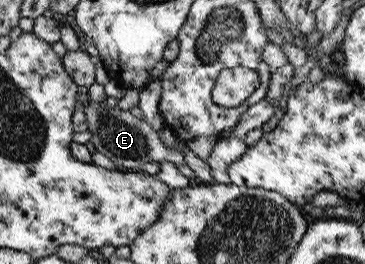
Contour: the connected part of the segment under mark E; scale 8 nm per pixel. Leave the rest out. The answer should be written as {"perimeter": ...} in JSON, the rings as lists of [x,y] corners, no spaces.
{"perimeter":[[[92,84],[87,87],[83,113],[88,132],[90,132],[90,144],[94,150],[104,154],[112,164],[121,170],[139,170],[150,161],[167,161],[176,165],[184,164],[182,155],[168,147],[164,147],[156,132],[144,118],[136,118],[129,111],[109,107],[106,105],[106,94],[103,86]]]}

